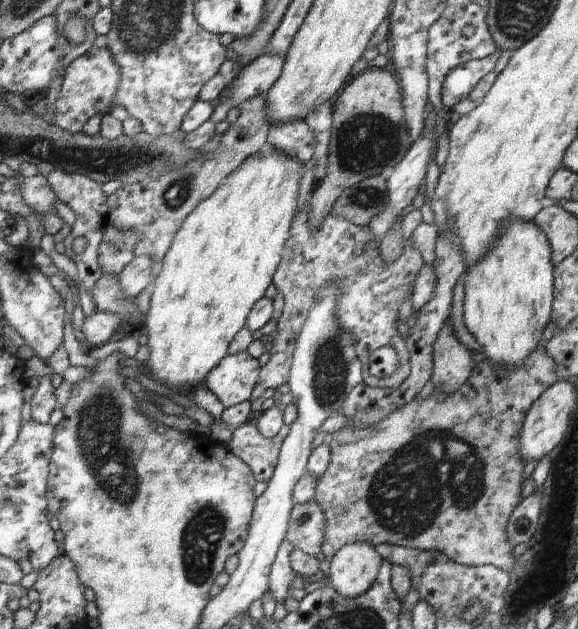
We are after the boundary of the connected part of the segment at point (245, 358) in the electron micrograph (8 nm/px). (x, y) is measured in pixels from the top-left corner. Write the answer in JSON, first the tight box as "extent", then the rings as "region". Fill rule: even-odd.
{"extent":[205,352,257,408],"region":[[[239,352],[221,360],[221,366],[205,378],[205,388],[225,406],[233,408],[249,400],[253,386],[257,386],[257,360],[247,352]]]}

